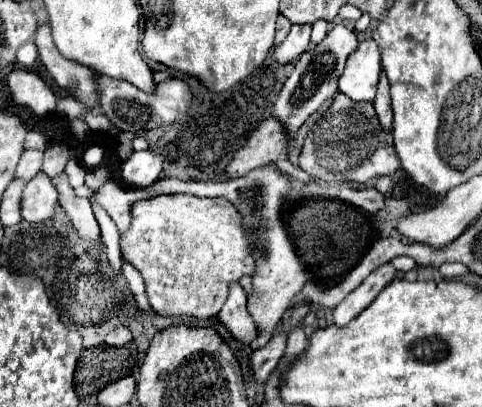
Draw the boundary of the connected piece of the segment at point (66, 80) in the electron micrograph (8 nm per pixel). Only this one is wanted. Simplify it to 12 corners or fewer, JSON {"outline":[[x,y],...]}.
{"outline":[[49,23],[37,27],[35,43],[57,85],[97,109],[95,73],[57,51]]}

